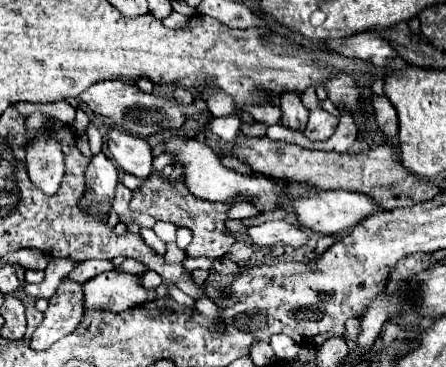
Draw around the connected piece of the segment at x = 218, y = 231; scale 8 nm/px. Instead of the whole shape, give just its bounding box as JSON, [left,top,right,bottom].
[129,173,235,259]

